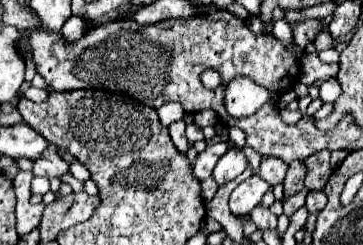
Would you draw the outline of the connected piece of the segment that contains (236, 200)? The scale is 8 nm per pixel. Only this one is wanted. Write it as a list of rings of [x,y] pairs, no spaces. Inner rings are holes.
[[[250,176],[242,184],[238,184],[230,196],[232,214],[248,214],[262,200],[262,196],[270,190],[270,184],[260,180],[260,176]]]

